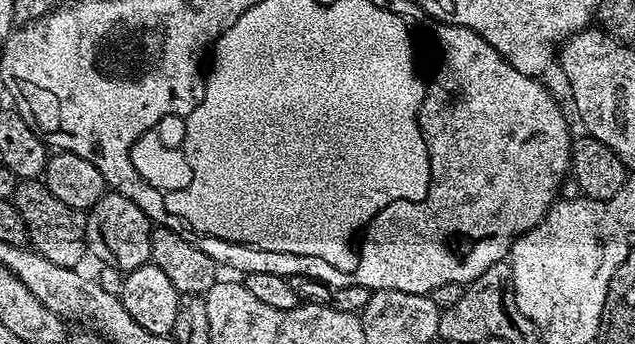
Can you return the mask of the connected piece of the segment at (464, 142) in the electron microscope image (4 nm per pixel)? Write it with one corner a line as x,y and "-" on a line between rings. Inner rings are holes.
434,21
432,25
433,42
437,45
438,52
441,53
441,75
433,83
431,81
428,83
425,99
421,102
421,110
417,113
417,123
421,126
421,135
427,144
427,152
429,153
429,167
431,168
429,191
422,202
399,200
387,204
387,208
380,210
369,221
368,226
364,227
363,230
365,243
362,246
360,243
357,266
353,269
352,275
331,268
331,264
327,264
327,260
319,260
319,256
295,256
291,252
267,252
258,246
228,242
219,236
211,236
210,234
196,235
195,241
199,252
207,252
207,256
211,256
211,260
215,260
218,267
230,266
238,274
237,276
264,272
270,276
283,276
290,280
310,278
311,280
319,280
328,286
348,286
352,282
352,285
362,286
370,292
374,290
394,290
395,292
415,292
416,294
428,295
432,295
433,290
440,288
443,284
455,284
456,282
464,284
476,283
477,278
483,276
483,272
487,272
487,268
491,268
491,264
506,261
509,256
509,249
513,247
515,239
528,232
531,228
538,226
545,218
546,212
558,197
557,189
560,188
561,181
567,178
570,173
571,133
569,134
569,126
565,123
565,118
561,115
556,100
540,86
540,81
537,78
529,78
523,72
511,68
511,64
507,64
507,60
503,56
499,56
499,52
495,52
495,48
491,48
491,44
487,44
487,40
483,40
483,36
479,36
474,30
466,26
447,26
444,22
439,21

